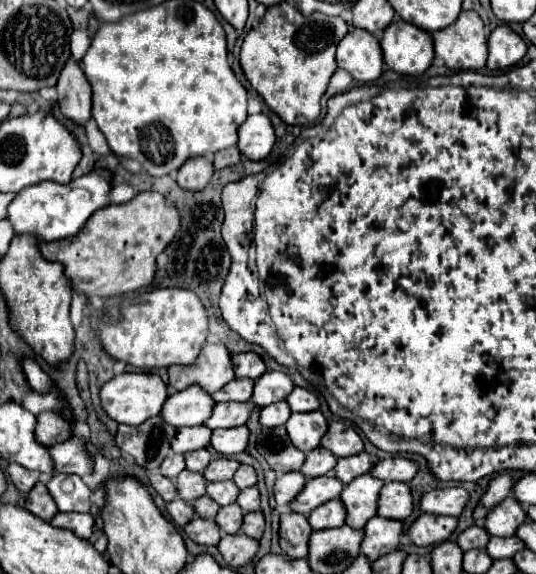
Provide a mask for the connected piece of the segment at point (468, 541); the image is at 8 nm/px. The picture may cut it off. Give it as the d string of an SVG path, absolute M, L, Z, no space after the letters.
M473 525L469 529L465 529L459 537L457 537L457 545L461 547L461 551L469 551L469 549L485 549L489 541L489 535L483 531L483 527Z

